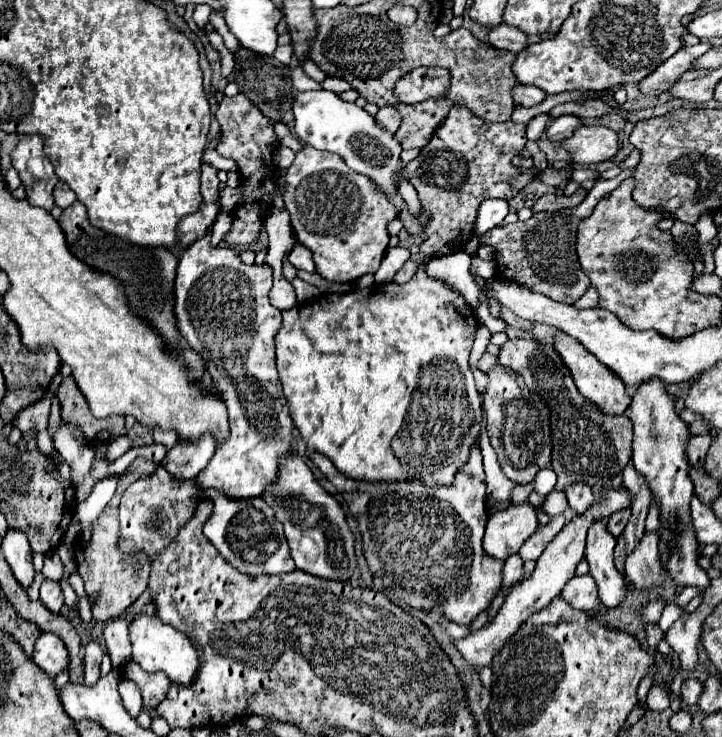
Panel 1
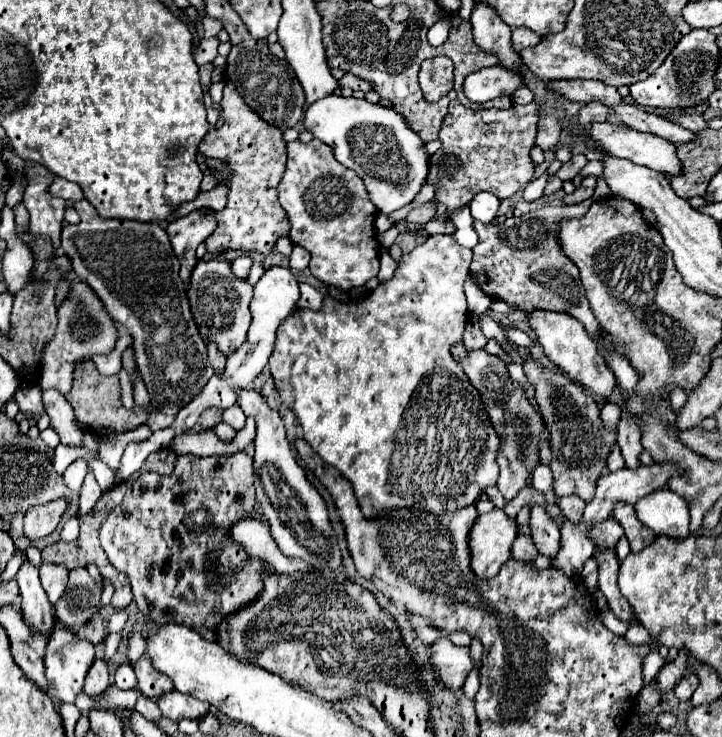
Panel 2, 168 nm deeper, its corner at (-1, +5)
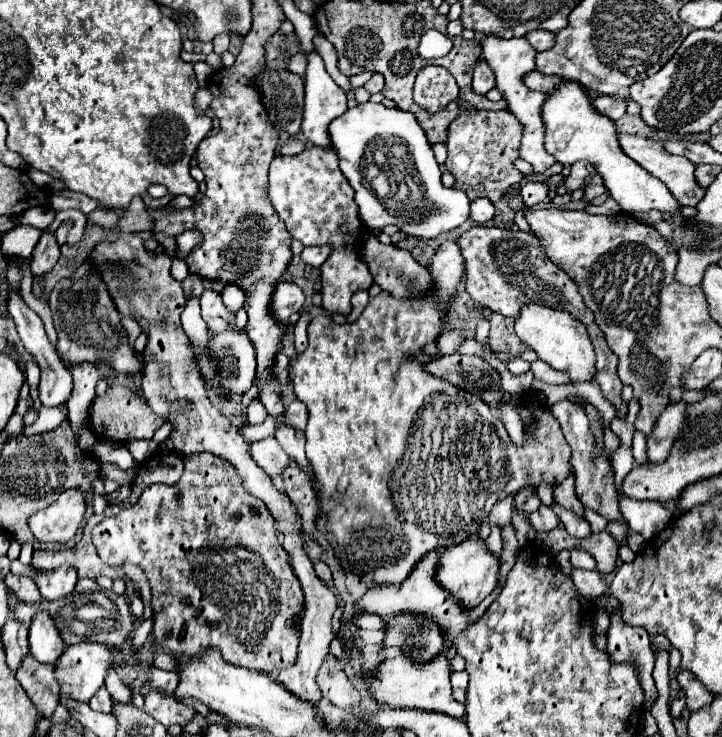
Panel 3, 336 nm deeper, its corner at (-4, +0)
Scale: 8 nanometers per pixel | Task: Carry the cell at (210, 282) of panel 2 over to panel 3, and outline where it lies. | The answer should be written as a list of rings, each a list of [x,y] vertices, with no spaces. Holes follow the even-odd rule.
[[[204,291],[204,295],[200,297],[200,305],[202,305],[202,319],[206,321],[208,329],[218,335],[224,331],[232,331],[230,323],[234,321],[234,313],[230,313],[224,303],[220,293],[216,291]]]

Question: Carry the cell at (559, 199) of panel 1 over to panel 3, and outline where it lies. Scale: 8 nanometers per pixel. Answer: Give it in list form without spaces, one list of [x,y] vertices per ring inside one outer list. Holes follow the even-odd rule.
[[[594,173],[590,177],[590,181],[586,183],[586,187],[584,187],[584,201],[592,201],[592,199],[604,195],[604,193],[606,193],[606,187],[604,187],[602,175],[600,173]]]

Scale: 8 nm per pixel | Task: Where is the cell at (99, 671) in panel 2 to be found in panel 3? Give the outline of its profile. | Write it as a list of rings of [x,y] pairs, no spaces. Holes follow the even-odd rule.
[[[102,687],[102,689],[90,699],[90,707],[92,707],[94,711],[100,711],[100,713],[112,711],[112,697],[110,697],[110,693],[106,691],[106,687]]]

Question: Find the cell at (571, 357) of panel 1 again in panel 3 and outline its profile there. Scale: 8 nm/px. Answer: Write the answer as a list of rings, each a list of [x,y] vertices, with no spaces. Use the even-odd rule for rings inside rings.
[[[526,303],[524,307],[520,307],[520,315],[516,317],[514,331],[532,351],[536,351],[536,355],[542,361],[546,361],[550,367],[558,371],[566,371],[572,377],[572,381],[582,383],[594,377],[596,367],[594,367],[592,341],[588,337],[584,323],[580,323],[568,311],[560,311],[560,309],[552,309],[552,307],[544,307],[536,303]]]

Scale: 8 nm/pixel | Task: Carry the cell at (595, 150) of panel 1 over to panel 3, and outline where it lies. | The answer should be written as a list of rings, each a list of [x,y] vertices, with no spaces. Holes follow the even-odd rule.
[[[620,135],[620,147],[622,151],[634,159],[640,167],[644,167],[648,173],[652,173],[656,179],[662,179],[662,183],[668,187],[668,191],[674,195],[674,199],[680,203],[680,205],[698,205],[700,199],[704,197],[704,189],[700,185],[696,185],[696,177],[694,177],[694,169],[696,165],[692,165],[686,157],[676,157],[676,155],[670,155],[662,143],[658,141],[650,141],[650,139],[642,139],[642,137],[636,137],[636,135]]]

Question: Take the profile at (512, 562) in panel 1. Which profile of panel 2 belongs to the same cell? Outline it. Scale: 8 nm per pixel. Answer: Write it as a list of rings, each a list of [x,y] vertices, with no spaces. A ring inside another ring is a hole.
[[[521,532],[517,536],[517,540],[513,542],[511,552],[513,552],[511,554],[513,560],[523,560],[523,562],[529,562],[529,560],[533,560],[537,556],[537,550],[533,546],[533,540],[531,540],[531,536],[527,532]]]

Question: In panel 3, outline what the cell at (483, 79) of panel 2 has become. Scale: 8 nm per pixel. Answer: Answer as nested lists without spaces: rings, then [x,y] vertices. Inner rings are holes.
[[[484,59],[476,61],[472,87],[474,87],[474,91],[476,91],[476,93],[480,93],[480,95],[486,95],[486,93],[494,87],[494,73],[492,73],[490,65],[488,65]]]

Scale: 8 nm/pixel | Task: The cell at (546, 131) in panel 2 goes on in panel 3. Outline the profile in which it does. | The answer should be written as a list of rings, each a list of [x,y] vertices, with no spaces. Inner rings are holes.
[[[484,37],[484,41],[482,41],[482,59],[486,59],[494,71],[496,89],[502,93],[502,99],[508,103],[508,111],[512,115],[516,115],[516,119],[522,125],[520,157],[532,165],[532,173],[544,173],[546,169],[550,169],[556,163],[556,159],[552,159],[552,155],[544,151],[546,127],[542,123],[542,103],[546,101],[546,95],[540,91],[528,89],[522,81],[522,75],[526,75],[534,69],[534,57],[536,57],[536,49],[532,49],[532,45],[524,37],[520,37],[520,39]]]

